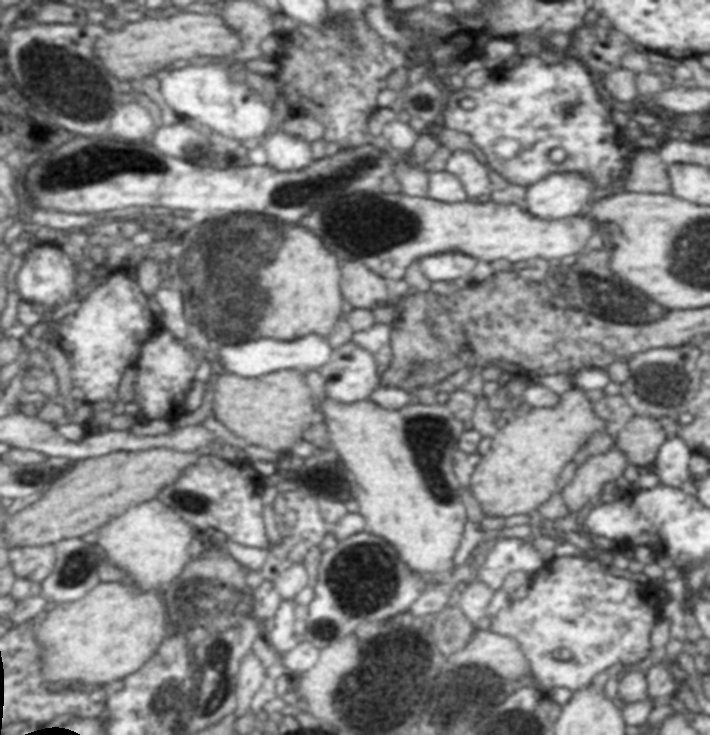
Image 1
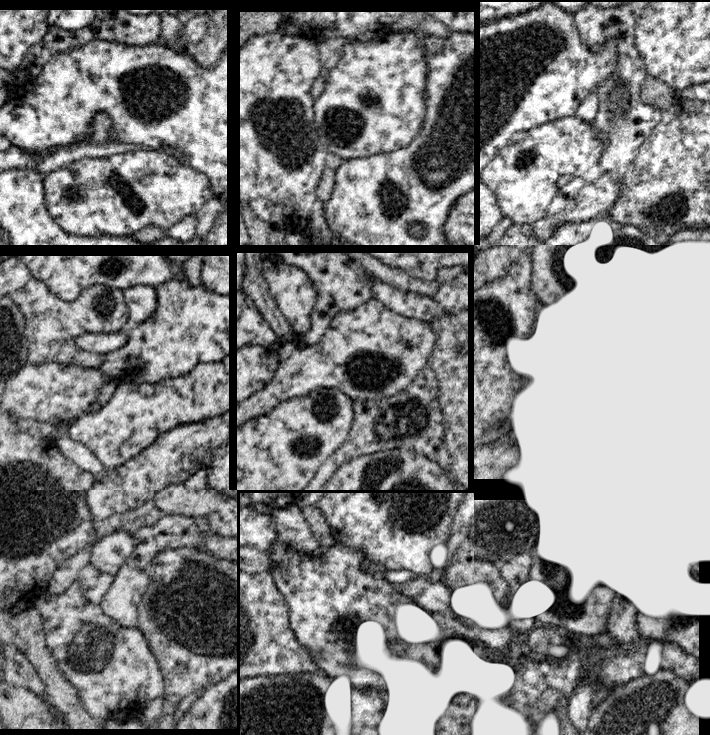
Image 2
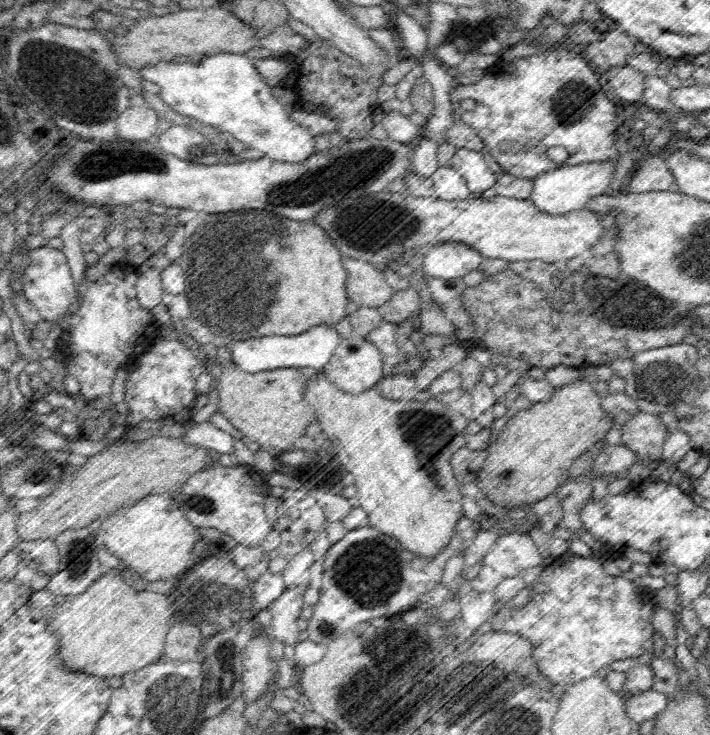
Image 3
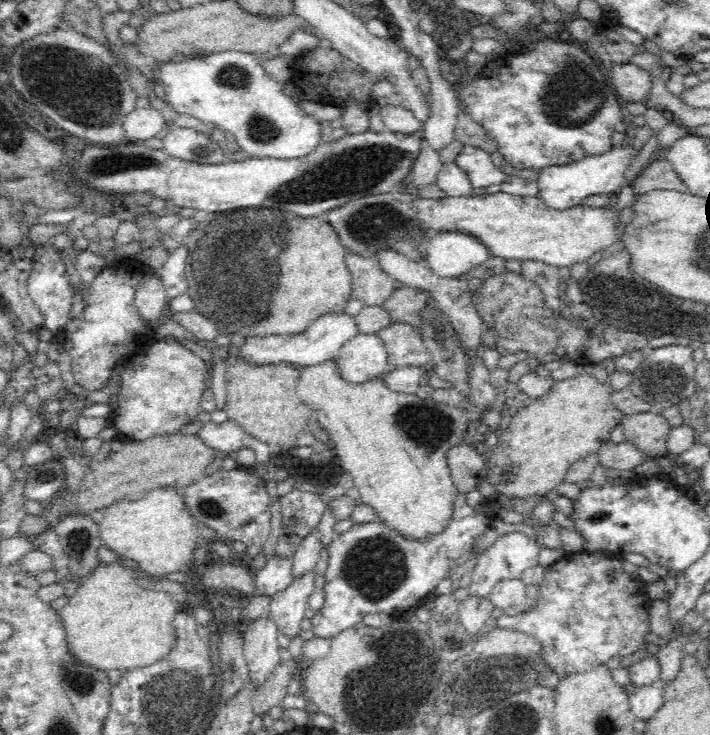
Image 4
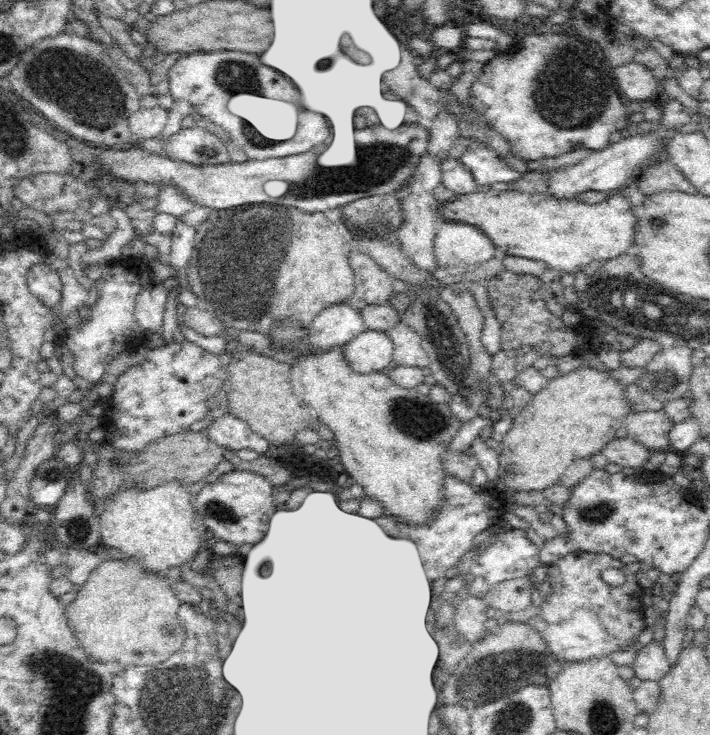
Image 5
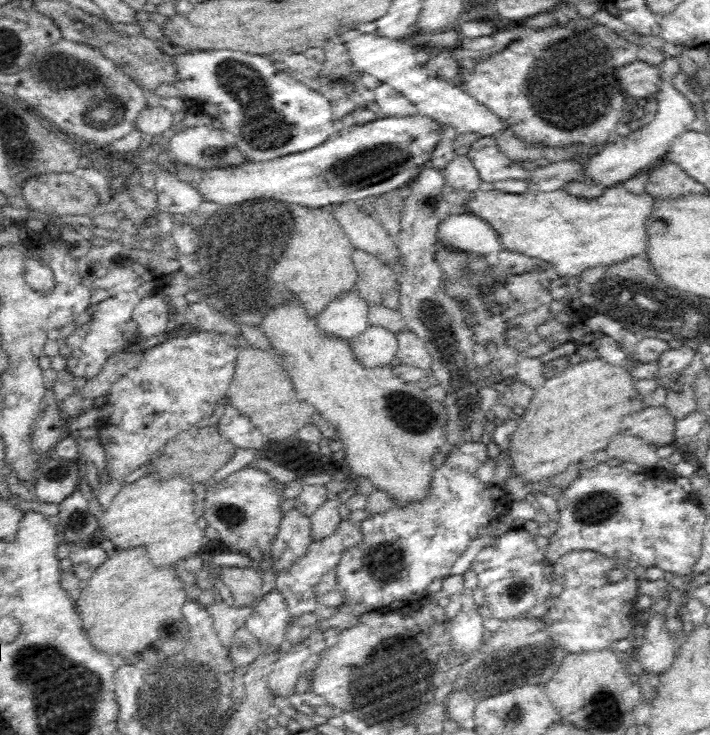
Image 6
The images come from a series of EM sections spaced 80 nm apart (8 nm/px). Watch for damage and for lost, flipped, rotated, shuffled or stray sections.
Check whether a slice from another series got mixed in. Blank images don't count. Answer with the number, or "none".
2

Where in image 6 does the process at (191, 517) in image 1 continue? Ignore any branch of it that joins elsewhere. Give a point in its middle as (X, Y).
(246, 510)

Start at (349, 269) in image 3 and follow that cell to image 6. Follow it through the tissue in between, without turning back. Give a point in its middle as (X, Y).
(375, 278)

